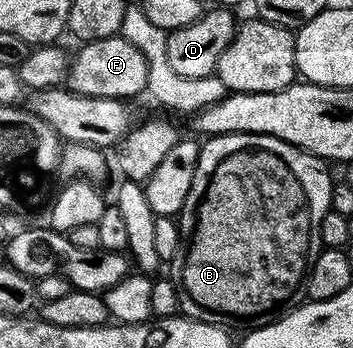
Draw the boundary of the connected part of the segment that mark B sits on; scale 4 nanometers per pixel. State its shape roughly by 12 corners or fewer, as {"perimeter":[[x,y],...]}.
{"perimeter":[[272,135],[203,139],[179,313],[301,305],[334,179]]}

